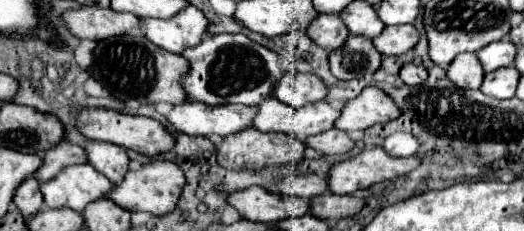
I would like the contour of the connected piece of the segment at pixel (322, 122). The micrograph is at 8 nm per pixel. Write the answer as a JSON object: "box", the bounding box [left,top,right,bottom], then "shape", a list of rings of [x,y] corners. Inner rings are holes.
{"box":[252,98,340,140],"shape":[[[268,98],[258,104],[258,114],[254,116],[252,126],[260,132],[286,132],[298,140],[304,140],[306,136],[330,130],[338,114],[340,112],[324,100],[310,102],[302,108],[292,108],[278,98]]]}

